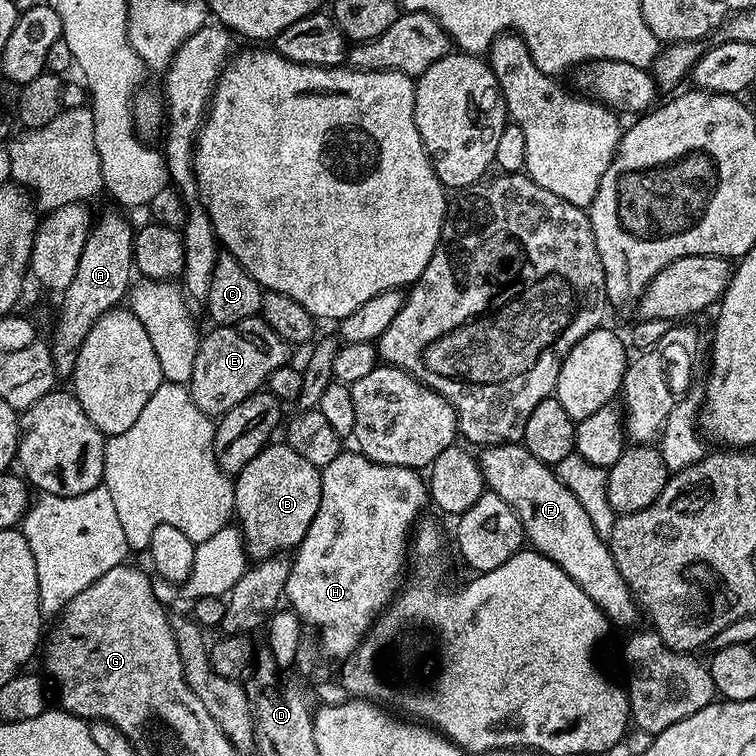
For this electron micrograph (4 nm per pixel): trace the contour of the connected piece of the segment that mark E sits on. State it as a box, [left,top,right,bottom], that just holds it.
[186,318,290,416]

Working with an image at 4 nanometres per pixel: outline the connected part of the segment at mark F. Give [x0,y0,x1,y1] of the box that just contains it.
[478,443,638,629]

